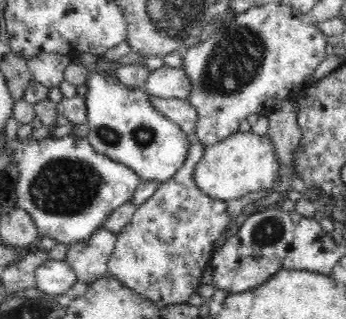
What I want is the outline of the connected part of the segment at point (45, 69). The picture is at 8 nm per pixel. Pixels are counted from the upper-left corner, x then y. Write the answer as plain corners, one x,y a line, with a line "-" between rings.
40,54
27,60
34,80
46,87
58,87
64,81
63,72
71,65
72,56
62,54

